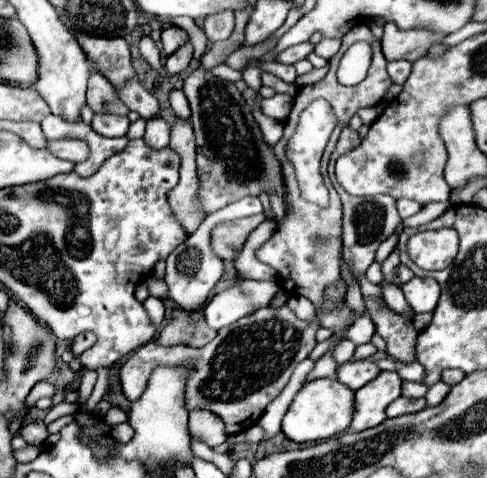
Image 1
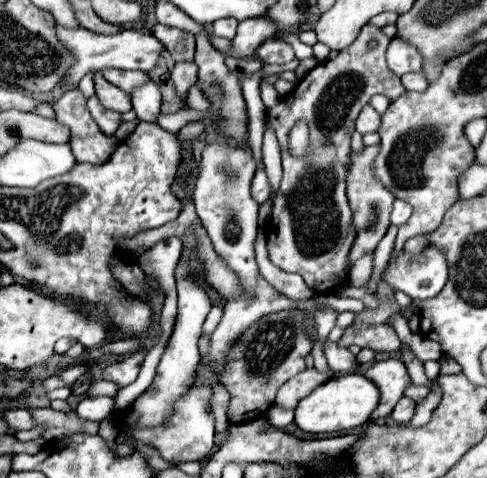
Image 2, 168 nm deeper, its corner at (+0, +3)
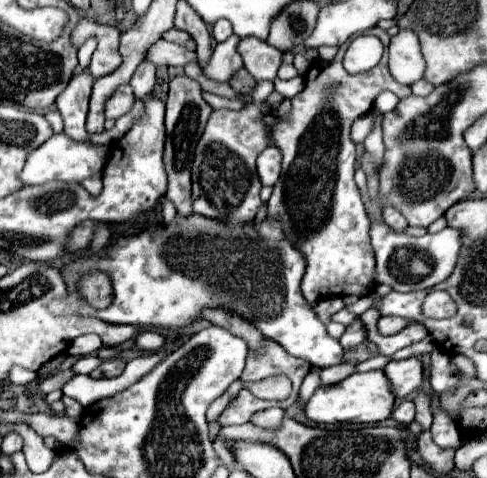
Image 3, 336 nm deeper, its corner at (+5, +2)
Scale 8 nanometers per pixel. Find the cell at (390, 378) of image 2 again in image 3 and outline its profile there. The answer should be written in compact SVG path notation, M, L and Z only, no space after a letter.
M405 358L393 360L385 366L385 374L393 384L397 398L407 398L409 394L417 392L423 382L423 364L419 358Z

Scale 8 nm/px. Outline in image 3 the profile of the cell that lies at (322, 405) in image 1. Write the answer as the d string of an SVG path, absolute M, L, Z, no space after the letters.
M383 370L371 372L355 372L343 382L335 386L321 386L315 390L311 400L305 406L305 414L309 420L317 424L335 424L335 422L355 422L355 424L375 424L383 422L391 416L395 406L395 394L391 390L391 382Z

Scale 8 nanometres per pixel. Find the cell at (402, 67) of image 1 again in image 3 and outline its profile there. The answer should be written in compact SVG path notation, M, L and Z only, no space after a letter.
M401 30L391 38L389 70L401 84L413 84L423 78L425 62L419 52L419 38L413 30Z

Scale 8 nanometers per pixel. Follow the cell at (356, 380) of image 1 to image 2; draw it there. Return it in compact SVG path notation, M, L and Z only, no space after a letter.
M324 343L324 353L328 359L328 367L336 373L350 373L350 371L358 369L356 355L352 355L344 347L338 347L336 343Z

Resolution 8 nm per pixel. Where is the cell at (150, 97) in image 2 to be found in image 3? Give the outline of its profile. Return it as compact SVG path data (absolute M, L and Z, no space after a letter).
M143 60L141 64L139 64L139 68L137 68L137 72L133 74L133 78L131 78L131 88L135 90L135 96L139 98L139 100L143 100L151 90L153 90L153 86L155 86L155 64L153 62L149 62L149 60Z

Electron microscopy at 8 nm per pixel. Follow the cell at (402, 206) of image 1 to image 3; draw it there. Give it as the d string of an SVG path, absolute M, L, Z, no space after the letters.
M383 206L383 222L397 232L403 232L409 226L407 220L403 218L403 214L399 210L395 210L393 206Z

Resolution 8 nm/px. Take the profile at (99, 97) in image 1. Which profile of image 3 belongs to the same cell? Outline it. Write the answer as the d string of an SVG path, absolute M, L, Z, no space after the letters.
M129 84L121 86L121 88L107 100L107 104L105 104L105 116L111 118L111 120L121 118L123 114L127 114L127 112L133 108L135 100L137 100L137 98L135 98L135 94L133 94L133 88L131 88Z

